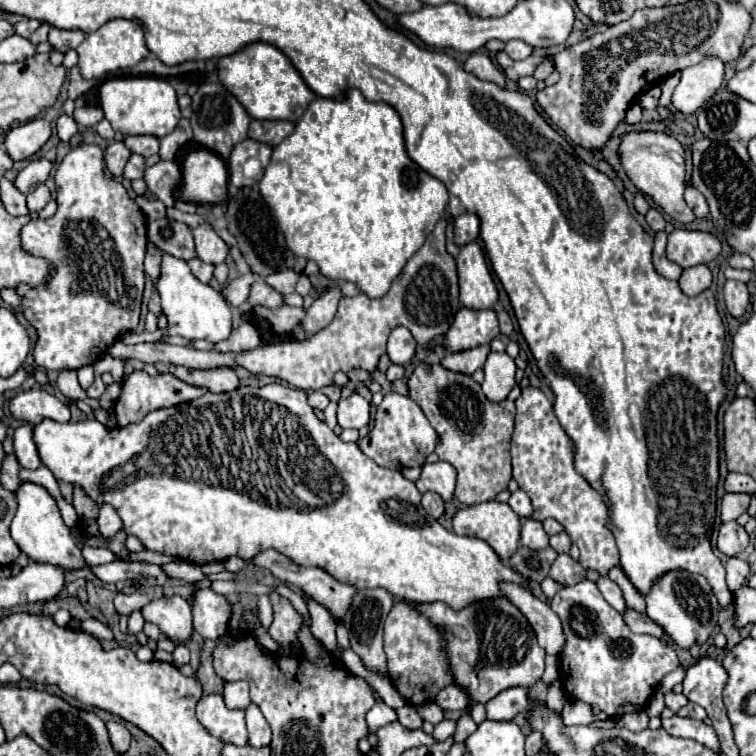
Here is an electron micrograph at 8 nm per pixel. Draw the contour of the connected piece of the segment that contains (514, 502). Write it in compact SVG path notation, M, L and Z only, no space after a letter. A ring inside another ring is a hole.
M515 491L515 493L511 493L511 499L509 499L509 505L511 505L511 509L519 515L519 517L531 517L531 499L525 495L525 491Z

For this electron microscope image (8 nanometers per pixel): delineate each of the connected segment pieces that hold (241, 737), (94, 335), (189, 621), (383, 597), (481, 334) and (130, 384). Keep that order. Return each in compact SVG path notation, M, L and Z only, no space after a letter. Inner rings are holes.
M205 695L197 703L197 719L201 725L215 737L225 743L245 745L247 729L245 729L245 711L229 709L223 701L223 695Z
M81 143L71 149L55 173L57 185L57 213L51 219L31 219L21 229L21 247L33 257L45 259L53 275L47 283L17 287L17 295L23 299L23 315L37 329L37 343L33 347L35 365L51 371L81 369L99 361L107 347L115 343L123 333L135 331L139 325L141 299L145 287L143 259L147 249L147 217L129 197L127 189L111 175L103 171L103 151L97 143Z
M161 597L153 599L141 609L145 621L155 623L163 635L167 635L171 641L187 643L193 635L193 615L189 603L179 597Z
M361 589L355 593L353 603L343 617L343 625L349 631L351 649L361 657L361 661L367 669L381 671L383 675L387 675L385 653L383 653L383 621L385 621L385 615L391 611L393 601L395 601L393 595L385 589Z
M461 307L449 331L443 335L443 349L447 353L469 351L473 347L491 343L495 337L499 337L499 321L493 309L475 311Z
M133 371L129 377L125 377L123 387L121 387L121 397L117 399L113 411L117 415L119 427L123 427L123 425L129 425L129 423L141 421L149 411L155 411L155 409L161 409L161 407L173 407L173 405L185 403L189 399L195 399L195 397L199 397L203 393L205 391L187 385L185 381L177 379L171 373L161 373L157 377L151 377L145 371Z

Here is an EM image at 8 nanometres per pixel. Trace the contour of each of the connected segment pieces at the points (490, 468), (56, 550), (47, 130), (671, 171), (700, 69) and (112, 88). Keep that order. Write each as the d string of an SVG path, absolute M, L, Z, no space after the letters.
M419 363L411 377L407 379L409 387L409 397L419 403L423 413L427 415L429 423L439 435L439 443L435 453L439 455L441 461L451 463L457 469L457 487L455 487L455 497L463 505L475 505L483 501L491 501L499 491L507 489L507 483L511 479L511 455L509 455L509 445L511 445L511 435L515 429L515 403L505 399L499 403L489 401L481 385L473 381L473 377L463 375L463 373L453 373L445 369L443 365L429 365L429 363Z
M31 481L21 483L17 489L17 503L19 503L19 507L17 507L17 513L11 523L11 537L21 547L23 553L27 553L33 561L53 563L53 565L61 565L65 569L87 567L83 563L81 551L75 545L75 537L71 535L69 527L63 523L55 497L45 487L31 483Z
M33 119L25 125L11 129L5 137L7 153L13 161L21 161L37 153L51 137L51 123L47 119Z
M629 131L621 135L617 151L627 177L643 195L649 195L667 215L671 215L679 223L691 223L695 219L693 211L683 199L683 191L687 187L685 149L673 135L667 135L665 131Z
M705 57L693 67L681 71L679 85L673 91L673 107L685 115L695 113L723 85L725 63L719 57Z
M113 77L103 81L99 89L101 107L111 127L125 135L157 135L165 137L171 133L179 119L179 105L175 89L161 77Z

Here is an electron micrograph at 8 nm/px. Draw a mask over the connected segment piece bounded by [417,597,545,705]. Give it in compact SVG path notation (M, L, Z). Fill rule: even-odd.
M487 599L461 611L453 611L439 601L417 605L417 609L425 613L433 625L445 629L455 683L469 691L471 705L477 701L487 703L497 693L515 685L533 687L541 679L545 669L545 649L539 647L529 621L509 599Z

